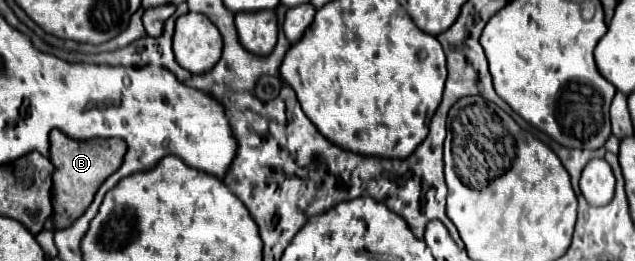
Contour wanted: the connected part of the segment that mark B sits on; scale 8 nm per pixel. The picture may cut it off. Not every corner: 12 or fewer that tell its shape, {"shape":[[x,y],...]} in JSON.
{"shape":[[50,132],[56,228],[72,226],[114,174],[122,138]]}

